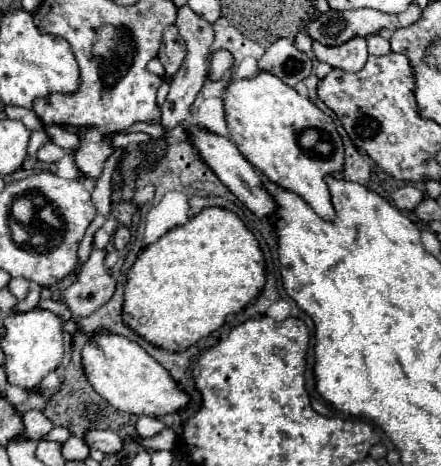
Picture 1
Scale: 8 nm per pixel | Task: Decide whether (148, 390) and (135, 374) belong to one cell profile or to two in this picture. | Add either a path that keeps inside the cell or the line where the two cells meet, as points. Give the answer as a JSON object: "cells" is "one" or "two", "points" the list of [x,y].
{"cells":"one","points":[[138,381]]}

